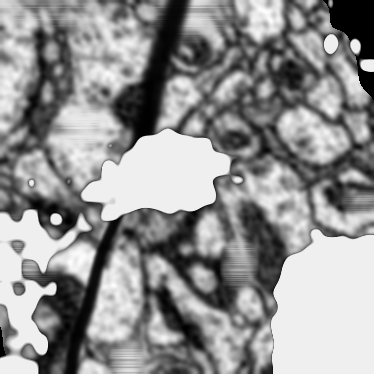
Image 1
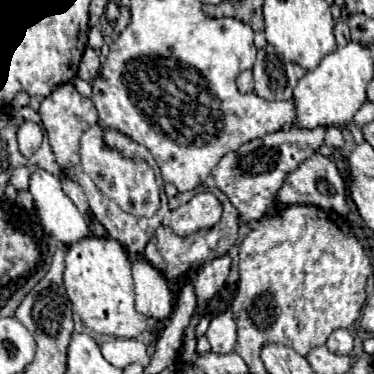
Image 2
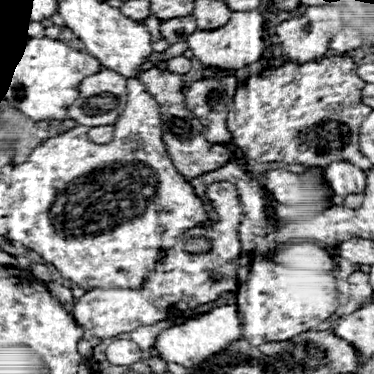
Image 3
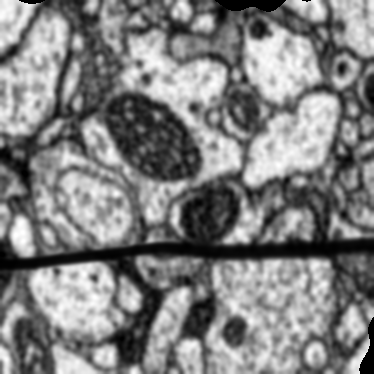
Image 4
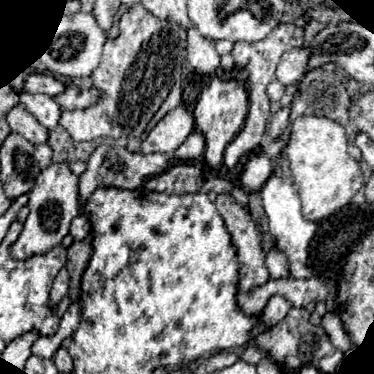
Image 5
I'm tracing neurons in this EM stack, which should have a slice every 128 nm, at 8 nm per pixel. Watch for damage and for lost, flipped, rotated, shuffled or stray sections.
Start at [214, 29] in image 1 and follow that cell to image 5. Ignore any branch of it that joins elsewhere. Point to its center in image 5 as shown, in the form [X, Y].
[53, 200]

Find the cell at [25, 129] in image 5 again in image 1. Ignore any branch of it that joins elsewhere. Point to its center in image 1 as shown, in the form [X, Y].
[328, 97]

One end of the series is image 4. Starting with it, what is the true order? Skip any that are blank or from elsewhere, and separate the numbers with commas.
4, 2, 3, 1, 5

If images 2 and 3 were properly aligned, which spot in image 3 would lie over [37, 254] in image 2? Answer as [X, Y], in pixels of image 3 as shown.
[251, 370]

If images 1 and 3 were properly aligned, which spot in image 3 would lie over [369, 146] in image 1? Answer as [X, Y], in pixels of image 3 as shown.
[262, 5]

